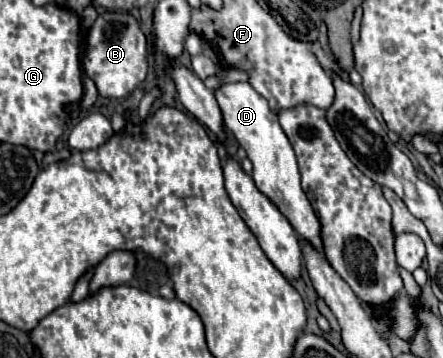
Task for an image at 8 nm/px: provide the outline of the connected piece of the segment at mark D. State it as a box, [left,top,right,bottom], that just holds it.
[214,82,324,252]

